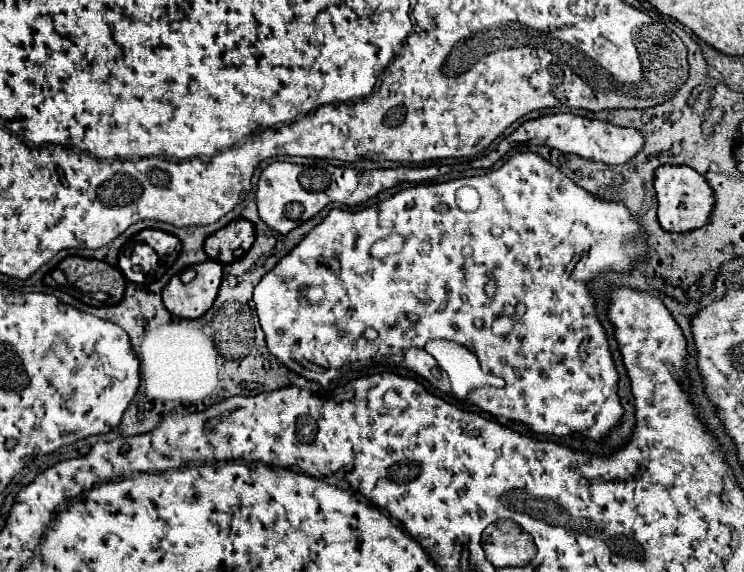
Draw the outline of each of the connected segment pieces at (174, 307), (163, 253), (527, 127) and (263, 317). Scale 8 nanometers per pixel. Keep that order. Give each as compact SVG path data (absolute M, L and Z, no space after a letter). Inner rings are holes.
M202 262L194 264L196 278L190 284L182 284L178 276L162 290L164 306L170 314L180 318L200 318L206 310L210 310L220 282L222 282L222 266L218 262Z
M142 230L134 234L120 250L118 270L128 282L156 282L178 258L182 244L176 236L162 230Z
M548 114L536 120L526 120L508 136L508 140L518 142L518 144L528 142L534 146L550 146L564 154L576 154L580 158L594 160L606 166L618 166L618 164L628 162L644 146L642 134L634 128L620 128L608 122L590 120L590 118L582 118L574 114Z
M520 152L510 156L502 168L492 170L484 176L474 176L474 178L458 178L458 180L450 180L450 182L442 182L442 184L432 184L432 186L412 186L406 190L396 192L394 196L368 206L364 210L358 212L346 212L346 210L330 210L328 216L322 220L322 224L318 224L314 230L310 230L304 240L300 240L300 244L296 248L292 248L292 252L288 252L288 256L284 256L280 260L280 264L276 264L276 268L272 268L268 274L262 276L260 284L254 288L254 302L256 302L256 312L260 316L260 326L266 334L266 344L268 350L282 362L286 364L290 370L294 370L296 374L320 382L322 386L326 386L328 382L338 378L338 372L342 368L342 364L348 362L361 361L364 359L379 360L383 356L404 356L404 366L416 372L419 376L427 380L433 388L441 392L450 392L450 380L446 376L446 372L438 366L433 356L424 350L424 344L432 338L440 338L440 340L448 340L448 342L456 342L456 344L464 344L480 362L482 370L494 376L504 378L504 388L478 388L472 390L472 394L468 392L468 400L476 406L480 406L484 412L492 414L492 416L500 416L506 420L516 420L516 422L524 422L526 426L530 426L534 432L538 434L552 434L552 436L568 436L570 432L584 432L588 428L588 432L592 432L592 440L600 440L604 438L622 418L622 406L618 400L618 372L614 368L614 360L612 354L608 352L608 342L606 342L606 334L604 328L600 326L596 312L594 312L594 300L588 294L586 282L590 278L594 278L600 270L618 270L618 272L626 272L632 270L634 262L638 258L644 256L646 252L646 244L642 242L634 242L636 236L642 234L642 226L632 218L632 214L626 210L626 206L616 204L616 202L604 202L594 198L590 192L586 192L584 188L580 188L578 184L574 184L570 178L566 178L566 174L562 174L556 166L552 166L550 162L546 162L542 156L538 156L536 152ZM460 186L472 186L478 190L480 194L480 208L478 212L462 212L458 206L454 206L454 194ZM438 204L446 206L446 212L438 210ZM492 228L498 228L498 234L492 232ZM390 234L398 234L404 238L402 250L388 254L384 258L374 258L370 254L372 244L376 244L382 238L388 238ZM488 282L496 282L496 296L492 302L488 302L488 294L486 294L486 284ZM518 302L522 302L526 306L526 314L520 318L520 322L516 324L516 336L496 336L492 332L492 322L500 316L514 316L516 314L516 306ZM373 328L378 332L378 336L374 339L368 339L365 336L366 330Z

